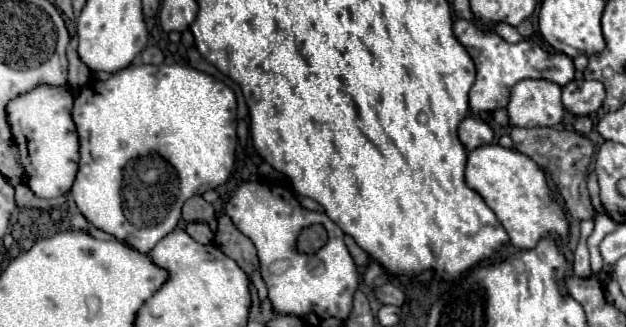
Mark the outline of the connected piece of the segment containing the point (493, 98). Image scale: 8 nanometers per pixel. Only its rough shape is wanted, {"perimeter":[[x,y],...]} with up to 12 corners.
{"perimeter":[[456,20],[476,64],[474,114],[506,108],[512,86],[574,80],[572,58],[532,40],[510,44]]}

